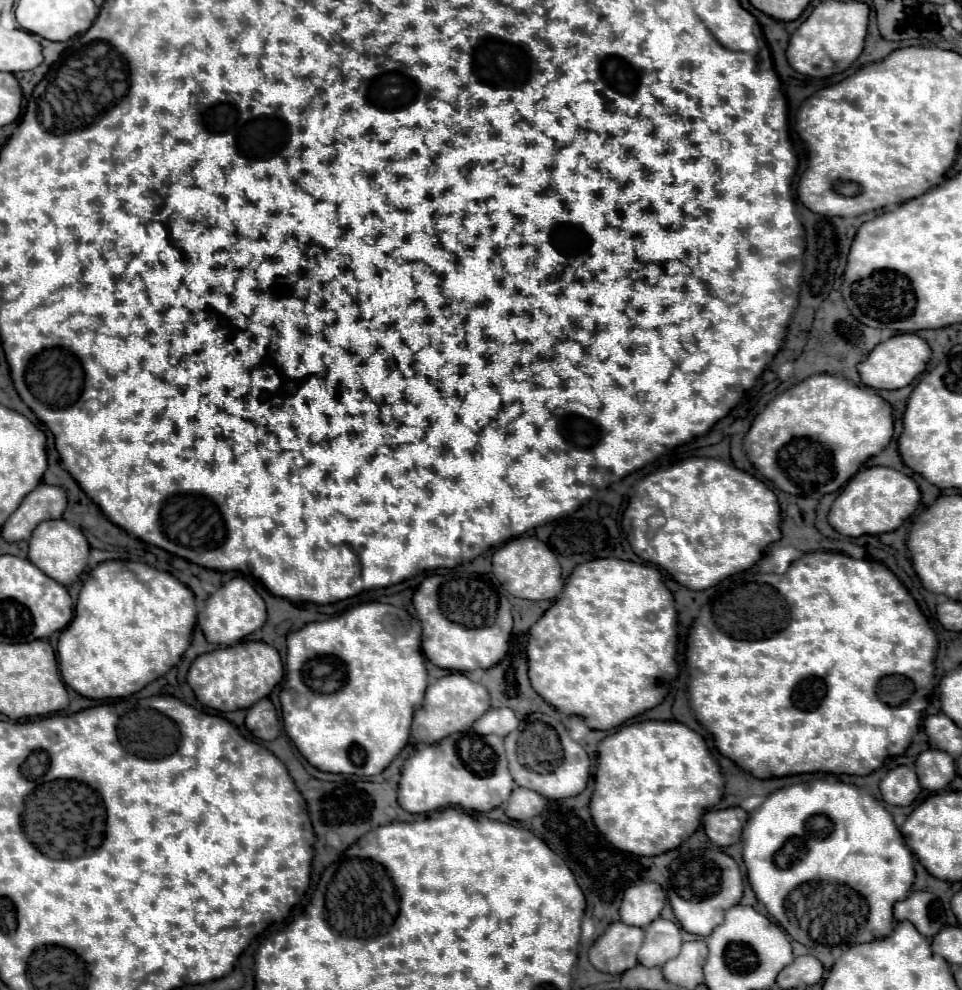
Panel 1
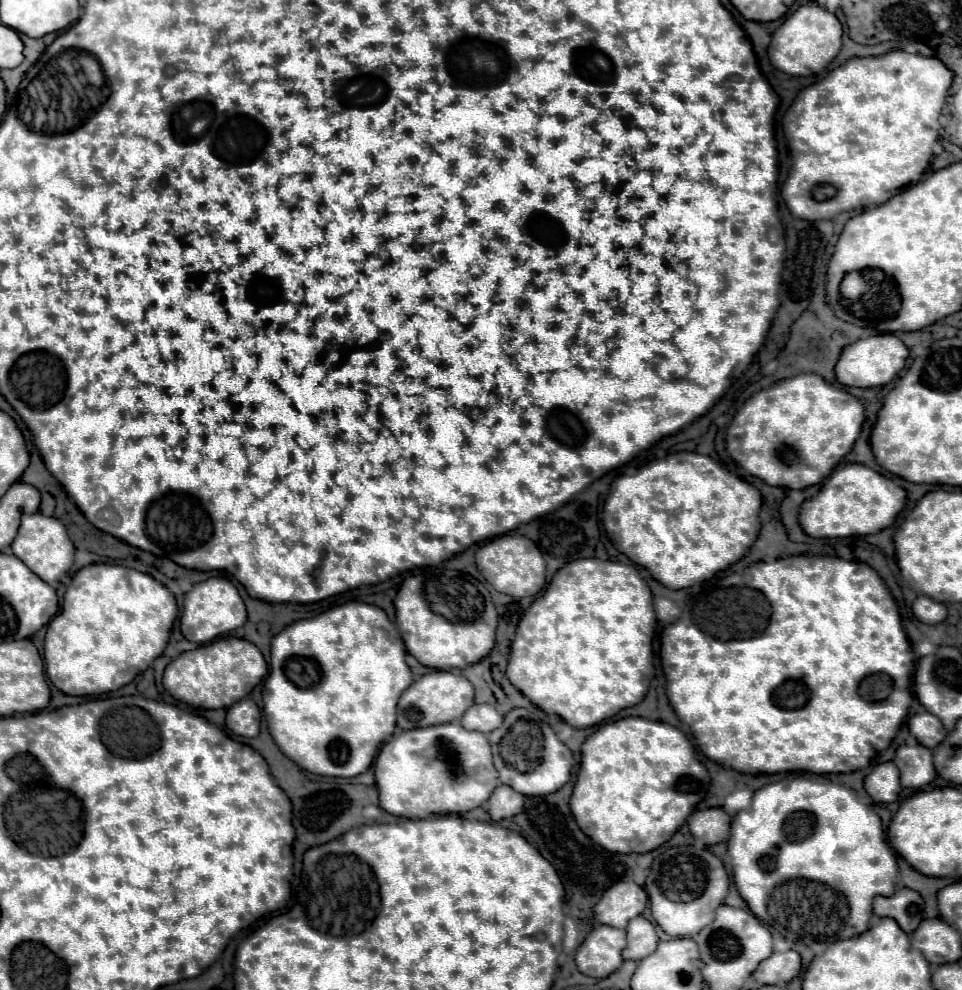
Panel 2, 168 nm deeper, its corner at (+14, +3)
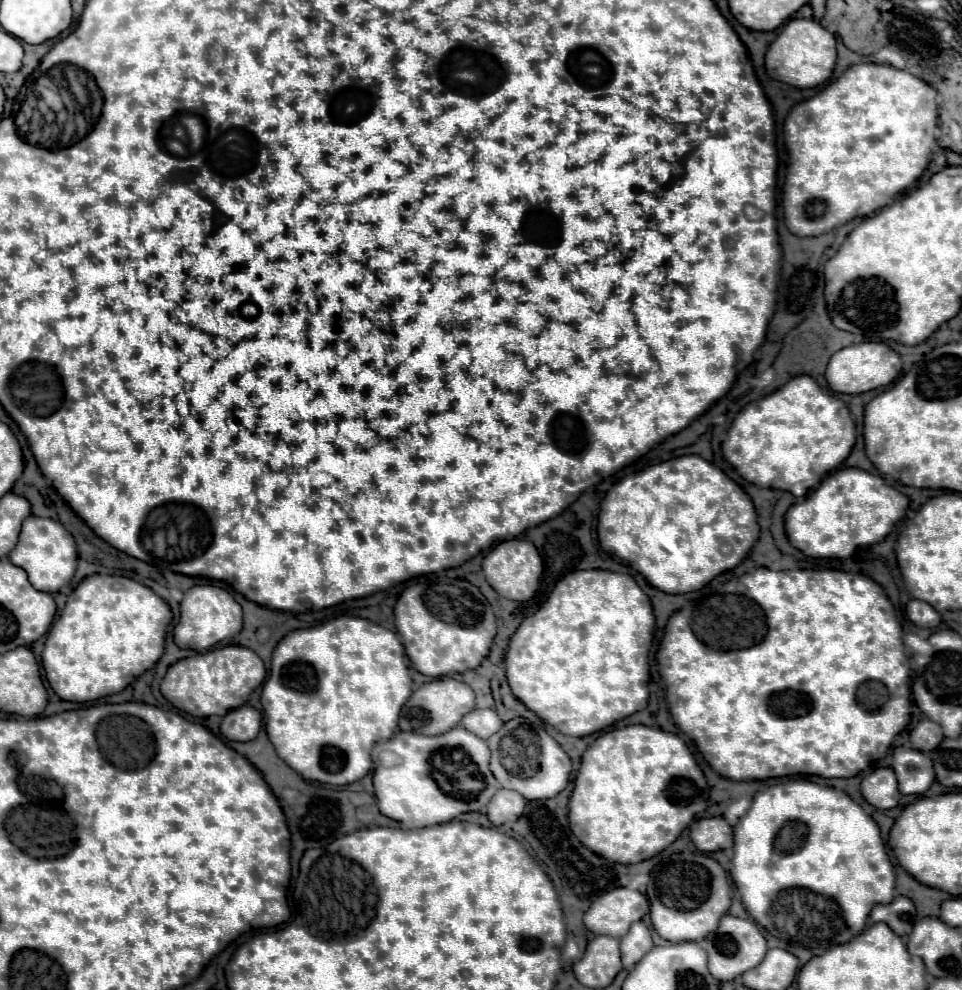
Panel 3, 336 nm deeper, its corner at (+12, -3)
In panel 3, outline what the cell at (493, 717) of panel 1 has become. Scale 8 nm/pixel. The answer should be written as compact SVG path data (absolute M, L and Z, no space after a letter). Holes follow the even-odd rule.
M474 709L474 713L468 713L462 719L462 727L482 739L488 739L490 735L494 735L502 725L504 723L500 721L494 709Z

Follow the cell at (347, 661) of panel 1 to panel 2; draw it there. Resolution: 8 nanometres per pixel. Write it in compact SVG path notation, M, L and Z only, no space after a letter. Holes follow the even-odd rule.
M348 601L344 605L334 606L312 619L302 619L296 621L292 625L288 625L284 631L280 631L278 635L272 637L272 655L270 655L270 675L264 683L262 689L262 699L264 699L264 717L268 723L268 731L274 739L274 743L280 747L280 751L292 759L296 765L300 765L302 769L316 773L316 775L324 775L324 777L356 777L364 771L368 771L368 767L374 761L374 755L378 751L378 747L394 733L396 727L396 703L400 693L412 683L412 673L410 667L406 665L406 647L404 641L396 629L396 625L386 617L386 613L380 607L374 605L366 605L366 603L358 601Z

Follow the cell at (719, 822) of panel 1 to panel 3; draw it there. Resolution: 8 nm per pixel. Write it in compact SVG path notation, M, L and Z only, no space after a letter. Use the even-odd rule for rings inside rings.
M724 817L698 819L690 827L690 839L702 853L714 853L732 847L732 827Z

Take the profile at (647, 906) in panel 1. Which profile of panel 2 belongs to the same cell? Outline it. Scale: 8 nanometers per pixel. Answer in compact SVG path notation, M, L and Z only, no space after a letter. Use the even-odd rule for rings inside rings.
M618 881L608 891L604 891L602 899L594 905L594 915L600 923L624 929L630 919L638 917L648 903L646 891L632 881Z

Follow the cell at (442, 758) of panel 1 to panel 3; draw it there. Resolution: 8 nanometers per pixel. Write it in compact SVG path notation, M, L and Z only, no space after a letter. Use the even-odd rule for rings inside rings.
M454 727L438 737L422 737L418 733L402 733L398 731L394 739L380 741L374 745L372 761L374 761L374 793L378 801L378 809L382 815L398 821L404 829L420 829L420 827L430 827L438 823L448 823L464 813L470 811L480 811L484 805L490 801L490 797L498 791L498 781L488 783L484 791L472 801L466 799L456 799L450 795L444 795L436 781L430 775L430 757L438 749L464 749L470 759L478 765L478 771L484 777L494 777L490 771L490 749L488 743L474 733L466 731L464 727Z

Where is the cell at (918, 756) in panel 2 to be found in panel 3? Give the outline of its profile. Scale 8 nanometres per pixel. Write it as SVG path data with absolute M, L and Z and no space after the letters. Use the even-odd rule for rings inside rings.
M906 747L894 749L892 769L898 777L898 789L904 795L922 795L934 783L932 759L922 751Z

